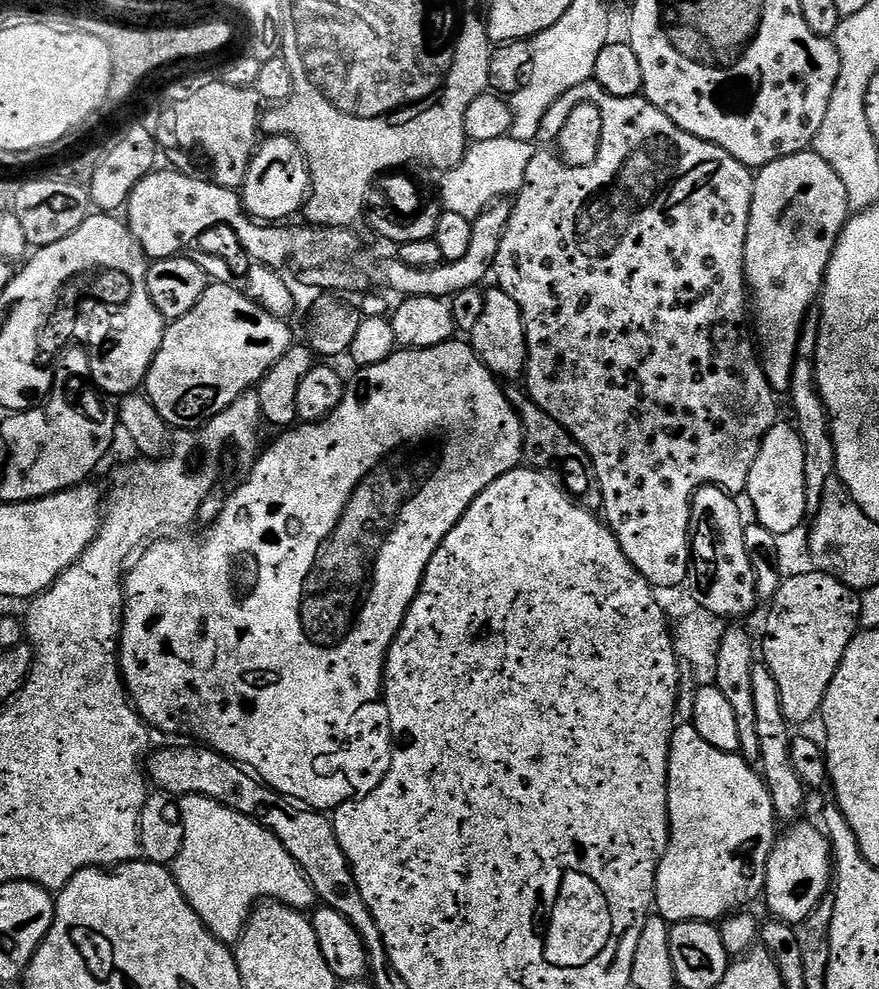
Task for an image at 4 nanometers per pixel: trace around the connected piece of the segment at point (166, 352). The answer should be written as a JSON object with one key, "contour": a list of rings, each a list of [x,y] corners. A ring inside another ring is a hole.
{"contour":[[[209,283],[194,310],[182,314],[182,318],[171,321],[165,327],[162,346],[143,382],[143,391],[157,408],[161,418],[173,429],[196,430],[206,426],[243,392],[253,391],[263,381],[267,372],[279,362],[282,354],[294,347],[292,332],[288,326],[288,320],[280,320],[270,314],[232,284]]]}

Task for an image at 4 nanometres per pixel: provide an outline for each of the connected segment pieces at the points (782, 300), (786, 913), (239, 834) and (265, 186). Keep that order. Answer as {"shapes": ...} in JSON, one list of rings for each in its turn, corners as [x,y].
{"shapes":[[[[814,150],[795,152],[789,156],[778,158],[774,162],[765,164],[763,168],[755,173],[752,181],[752,205],[750,206],[750,226],[746,234],[746,250],[744,251],[744,275],[747,287],[750,289],[750,300],[754,305],[754,316],[756,312],[756,328],[754,324],[754,336],[758,341],[758,355],[764,365],[764,373],[770,382],[773,392],[777,394],[787,393],[792,387],[792,371],[796,366],[796,350],[800,346],[800,332],[804,328],[805,320],[809,319],[811,310],[819,301],[824,286],[824,275],[828,269],[830,258],[834,254],[834,246],[842,234],[844,225],[850,219],[850,209],[846,198],[846,186],[842,186],[842,178],[834,174],[830,162],[819,156]]],[[[793,823],[789,827],[792,829],[777,839],[768,859],[768,879],[764,881],[763,899],[768,900],[772,916],[793,926],[799,926],[825,903],[824,895],[829,895],[834,884],[832,841],[819,827],[804,823]]],[[[181,796],[180,820],[184,823],[184,841],[176,856],[176,865],[170,871],[176,877],[182,894],[194,906],[198,918],[212,933],[223,942],[232,946],[244,933],[244,926],[252,914],[252,909],[265,900],[279,900],[291,908],[312,910],[317,907],[316,889],[308,880],[308,875],[300,868],[300,863],[290,855],[276,833],[263,828],[251,816],[243,816],[232,808],[205,796]]],[[[268,136],[265,141],[251,153],[246,164],[248,173],[242,187],[244,210],[261,222],[284,222],[287,216],[303,209],[310,195],[308,163],[291,136]]]]}

